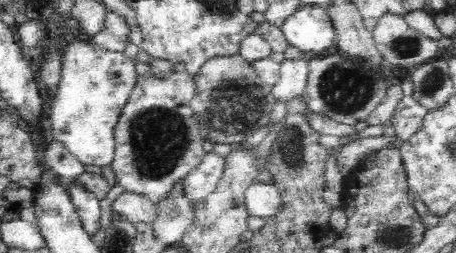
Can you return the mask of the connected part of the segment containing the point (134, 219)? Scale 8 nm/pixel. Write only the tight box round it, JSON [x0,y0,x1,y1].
[111,192,157,224]

